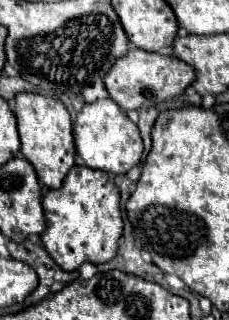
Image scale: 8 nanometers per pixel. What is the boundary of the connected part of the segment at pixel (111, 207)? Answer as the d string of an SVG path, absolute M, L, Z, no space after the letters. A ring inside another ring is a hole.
M74 166L60 190L48 190L42 200L48 228L42 234L42 242L54 262L62 270L78 270L80 264L102 264L116 256L118 240L124 232L124 216L120 210L120 188L106 172L94 172L94 168Z

